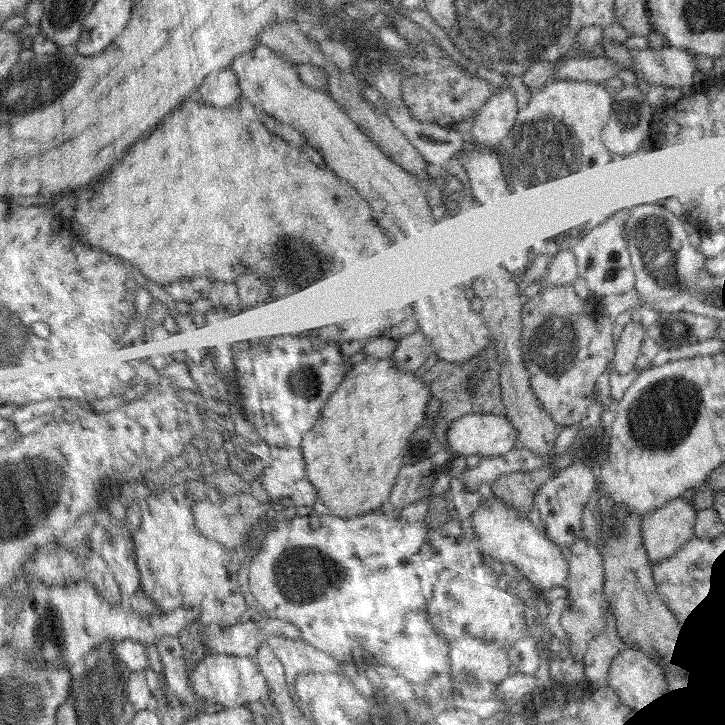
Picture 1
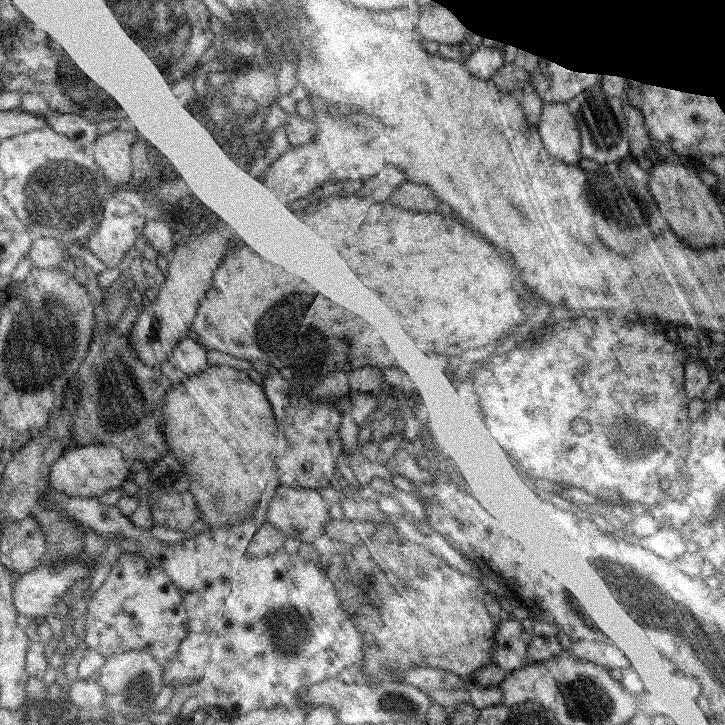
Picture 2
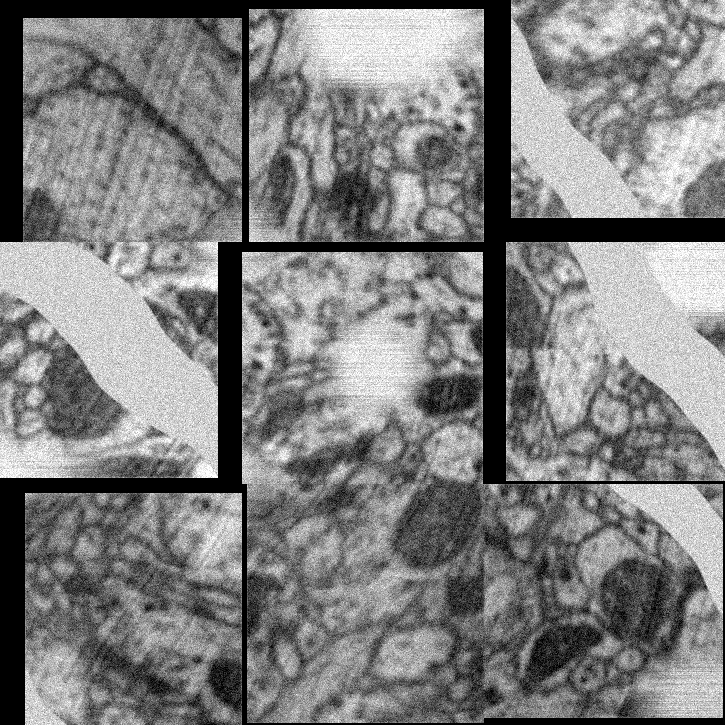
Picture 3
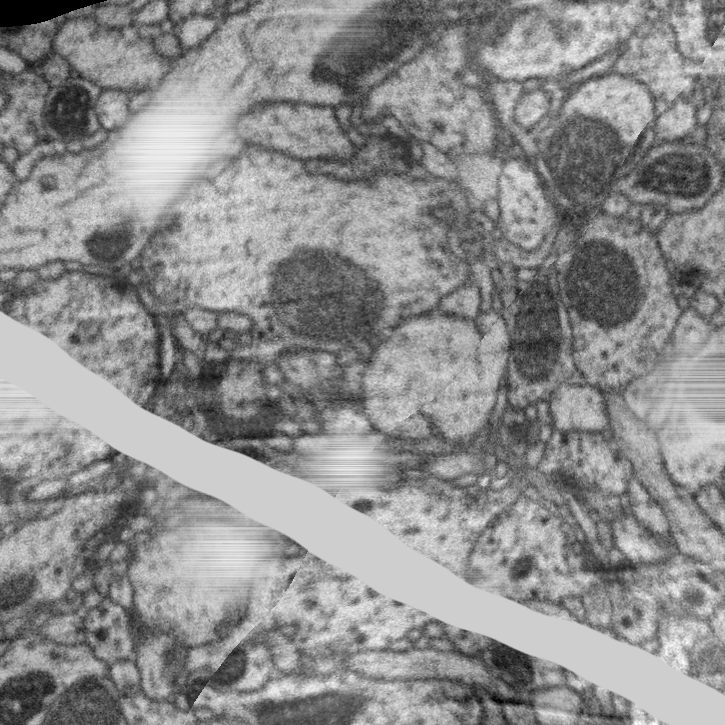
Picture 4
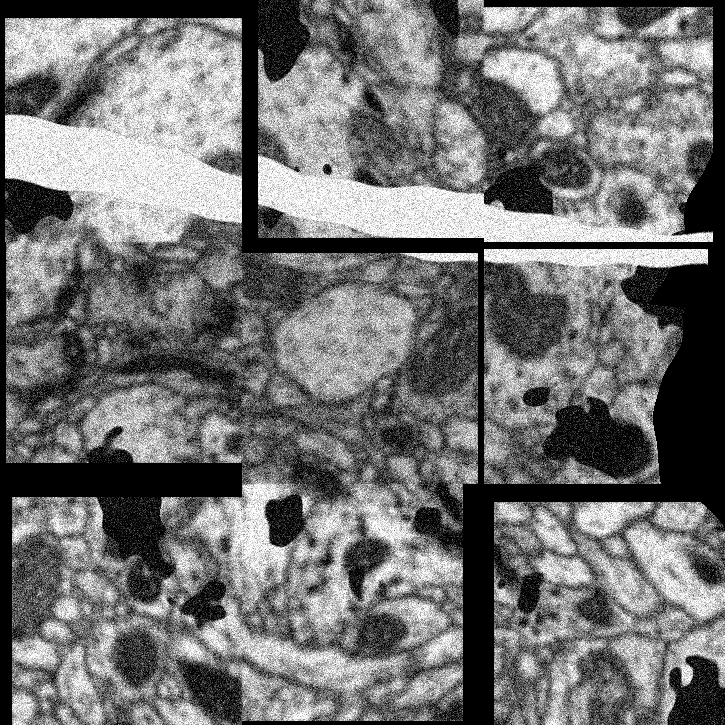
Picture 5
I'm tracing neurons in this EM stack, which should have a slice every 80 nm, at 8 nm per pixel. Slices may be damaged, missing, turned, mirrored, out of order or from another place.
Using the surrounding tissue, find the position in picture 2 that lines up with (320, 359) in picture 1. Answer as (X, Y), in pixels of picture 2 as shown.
(275, 374)

